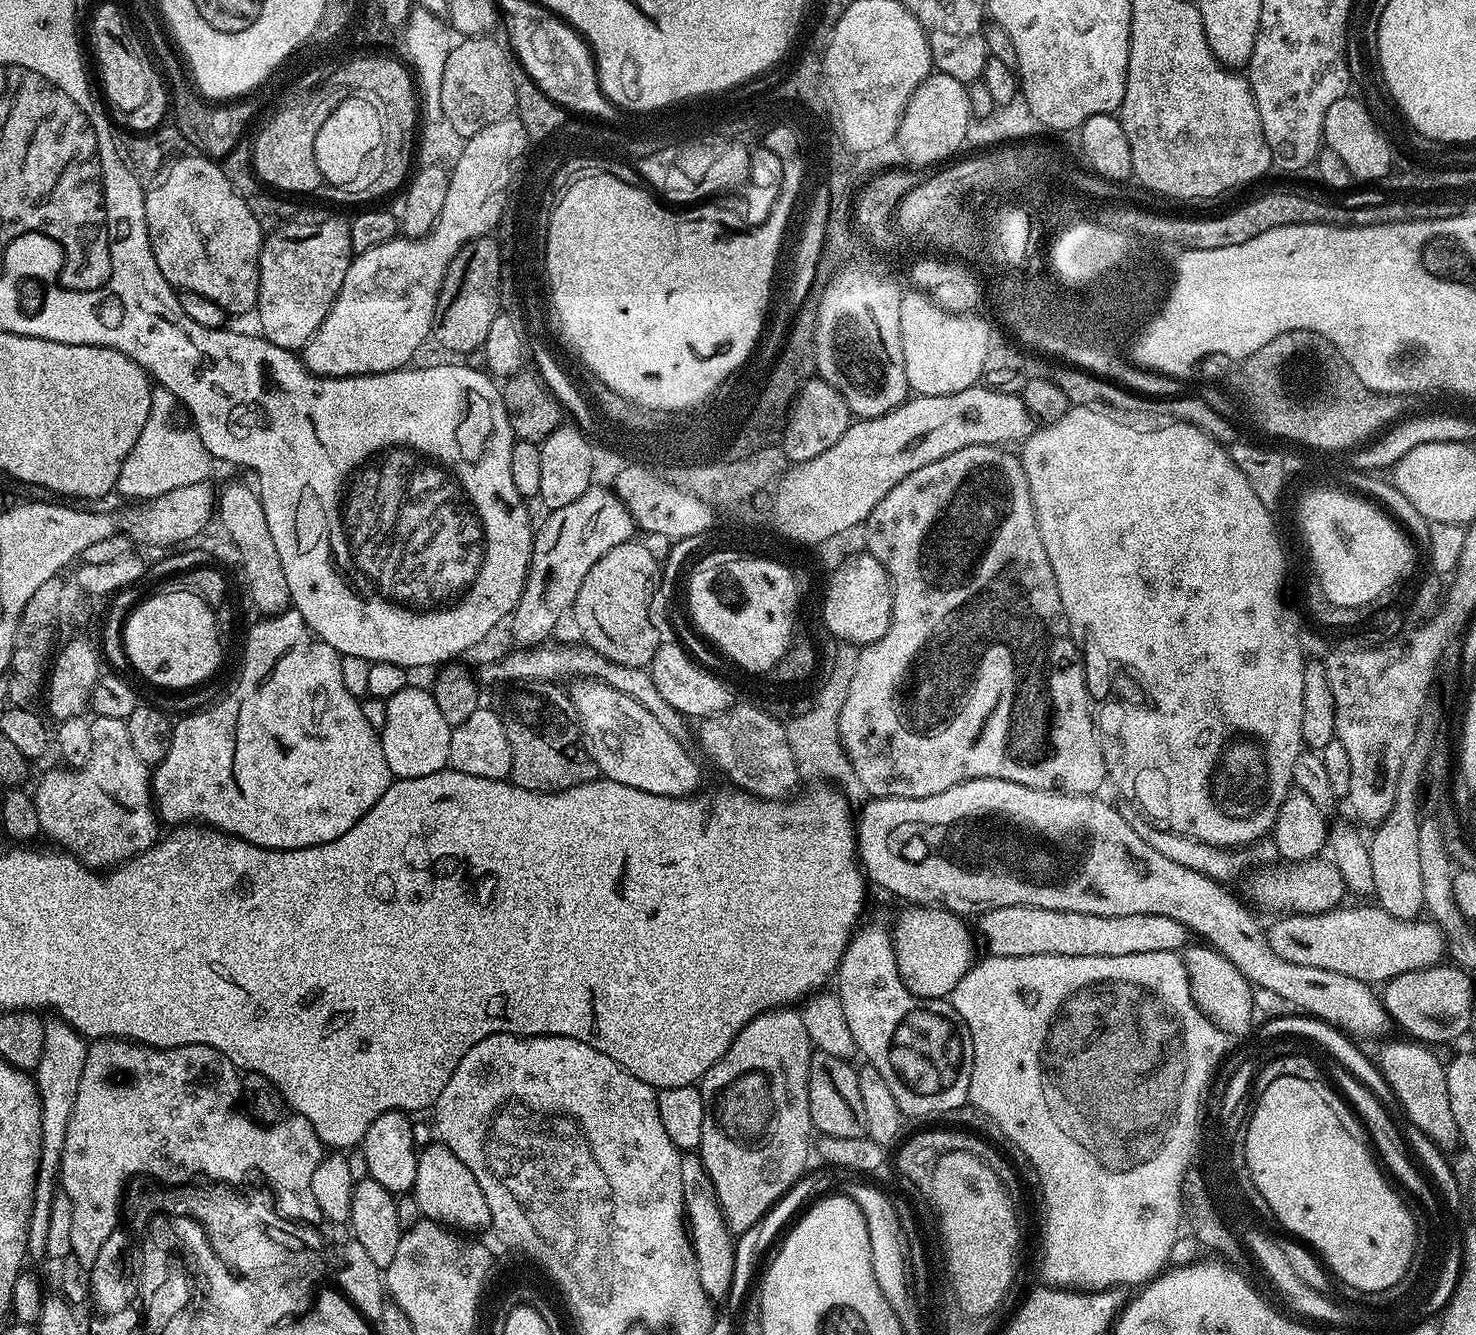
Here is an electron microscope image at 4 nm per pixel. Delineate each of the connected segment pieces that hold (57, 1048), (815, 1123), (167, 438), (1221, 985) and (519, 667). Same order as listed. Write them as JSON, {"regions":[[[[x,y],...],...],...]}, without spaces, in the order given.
{"regions":[[[[44,1020],[42,1058],[34,1069],[36,1089],[40,1095],[42,1124],[40,1126],[40,1161],[34,1186],[34,1202],[28,1223],[28,1250],[34,1257],[45,1255],[46,1230],[50,1230],[50,1206],[58,1191],[62,1150],[66,1146],[66,1130],[74,1110],[74,1098],[78,1098],[78,1082],[82,1082],[82,1069],[86,1066],[89,1041],[71,1028],[65,1020]]],[[[813,1051],[808,1071],[808,1097],[812,1127],[820,1136],[858,1138],[866,1133],[866,1109],[862,1107],[862,1093],[858,1090],[858,1071],[849,1061],[834,1058],[834,1054]]],[[[156,386],[152,390],[152,402],[150,404],[150,418],[146,418],[146,426],[142,426],[142,434],[138,434],[138,442],[134,442],[134,450],[130,450],[130,454],[126,458],[126,462],[122,462],[122,470],[118,474],[118,482],[116,483],[115,491],[119,492],[124,498],[131,498],[136,502],[153,500],[162,494],[170,494],[170,490],[178,490],[179,487],[194,486],[195,484],[205,483],[209,479],[208,475],[212,472],[214,461],[211,454],[206,450],[206,446],[202,446],[202,438],[198,438],[198,434],[191,427],[179,428],[176,425],[176,408],[178,412],[178,401],[174,394],[170,394],[170,390]]],[[[1205,944],[1187,945],[1182,952],[1191,984],[1191,996],[1204,1015],[1220,1031],[1231,1034],[1242,1033],[1252,1020],[1254,1008],[1253,987],[1232,962],[1215,948]]],[[[545,642],[543,644],[535,644],[531,648],[515,647],[506,656],[494,662],[487,661],[483,663],[484,678],[486,680],[495,680],[494,674],[505,678],[508,684],[519,682],[525,683],[557,683],[566,678],[566,680],[573,679],[591,679],[602,681],[608,686],[616,690],[622,691],[624,694],[629,694],[635,701],[641,702],[646,710],[653,714],[654,718],[670,734],[681,737],[684,732],[684,724],[686,718],[680,712],[674,709],[674,706],[663,700],[662,694],[659,694],[655,689],[651,673],[647,669],[638,667],[622,666],[621,663],[610,662],[602,654],[598,654],[592,647],[583,642],[575,642],[576,644],[568,646],[560,644],[558,646],[552,645],[552,642]]]]}

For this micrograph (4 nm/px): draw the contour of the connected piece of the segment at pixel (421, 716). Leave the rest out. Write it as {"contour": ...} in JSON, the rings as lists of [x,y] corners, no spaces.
{"contour":[[[407,686],[386,700],[386,726],[379,729],[382,754],[386,754],[386,766],[390,766],[393,777],[398,780],[406,778],[426,778],[426,774],[443,772],[449,767],[450,738],[452,728],[442,718],[442,710],[438,710],[438,702],[431,691],[424,688]]]}

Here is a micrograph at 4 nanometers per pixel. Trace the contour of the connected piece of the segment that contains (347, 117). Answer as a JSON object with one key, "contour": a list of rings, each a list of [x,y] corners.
{"contour":[[[344,98],[340,105],[333,108],[330,118],[322,122],[322,130],[318,130],[318,138],[314,138],[314,158],[318,162],[321,181],[328,186],[349,185],[361,169],[361,163],[370,151],[381,144],[383,124],[380,120],[380,110],[367,98]]]}

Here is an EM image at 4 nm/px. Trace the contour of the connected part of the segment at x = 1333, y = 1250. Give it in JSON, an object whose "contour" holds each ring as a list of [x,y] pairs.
{"contour":[[[1280,1077],[1276,1082],[1271,1082],[1266,1089],[1266,1094],[1252,1108],[1254,1118],[1251,1119],[1248,1149],[1254,1158],[1256,1180],[1262,1182],[1262,1194],[1269,1202],[1275,1223],[1285,1233],[1291,1234],[1297,1241],[1307,1245],[1323,1261],[1331,1275],[1333,1272],[1342,1283],[1349,1284],[1356,1292],[1386,1290],[1390,1286],[1394,1286],[1394,1282],[1398,1282],[1398,1278],[1402,1278],[1402,1274],[1406,1274],[1406,1266],[1410,1266],[1418,1237],[1418,1230],[1416,1230],[1418,1221],[1414,1219],[1403,1199],[1396,1200],[1395,1190],[1388,1185],[1389,1177],[1387,1175],[1380,1176],[1379,1170],[1372,1168],[1373,1153],[1371,1151],[1369,1151],[1370,1153],[1364,1152],[1363,1146],[1356,1144],[1355,1138],[1348,1136],[1347,1130],[1340,1128],[1338,1121],[1332,1120],[1331,1106],[1324,1104],[1322,1097],[1316,1096],[1314,1088],[1308,1082],[1297,1080],[1294,1077]]]}

